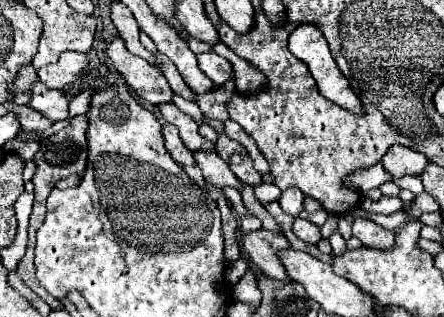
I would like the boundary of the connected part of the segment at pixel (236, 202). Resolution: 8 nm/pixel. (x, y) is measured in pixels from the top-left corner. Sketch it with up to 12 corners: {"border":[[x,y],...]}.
{"border":[[225,187],[223,193],[229,199],[237,215],[251,215],[245,209],[237,189]]}

